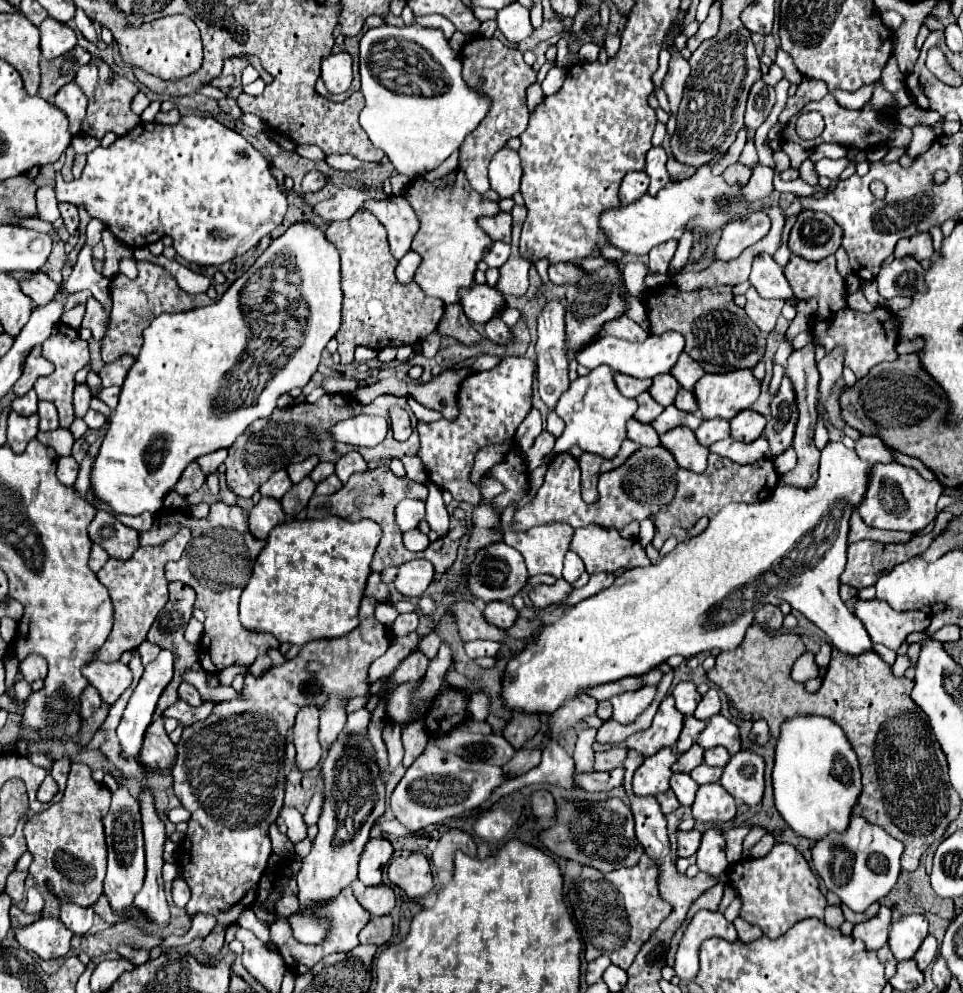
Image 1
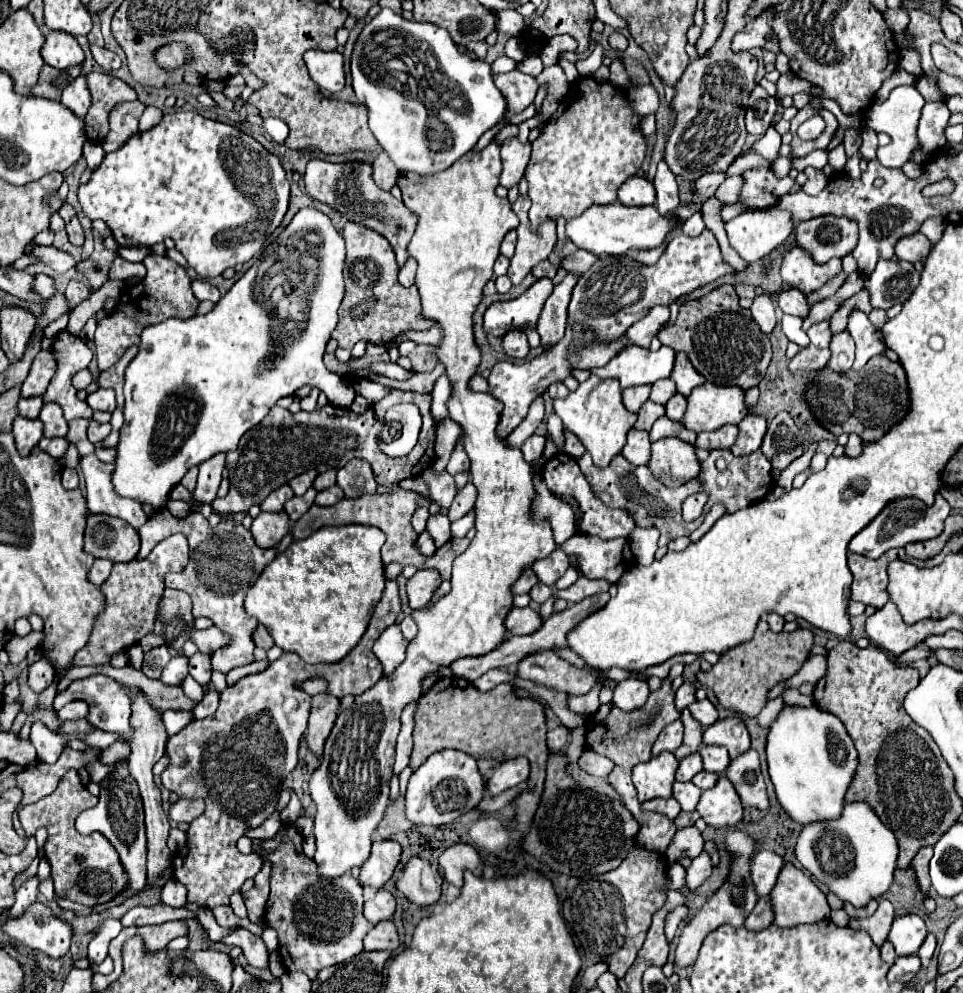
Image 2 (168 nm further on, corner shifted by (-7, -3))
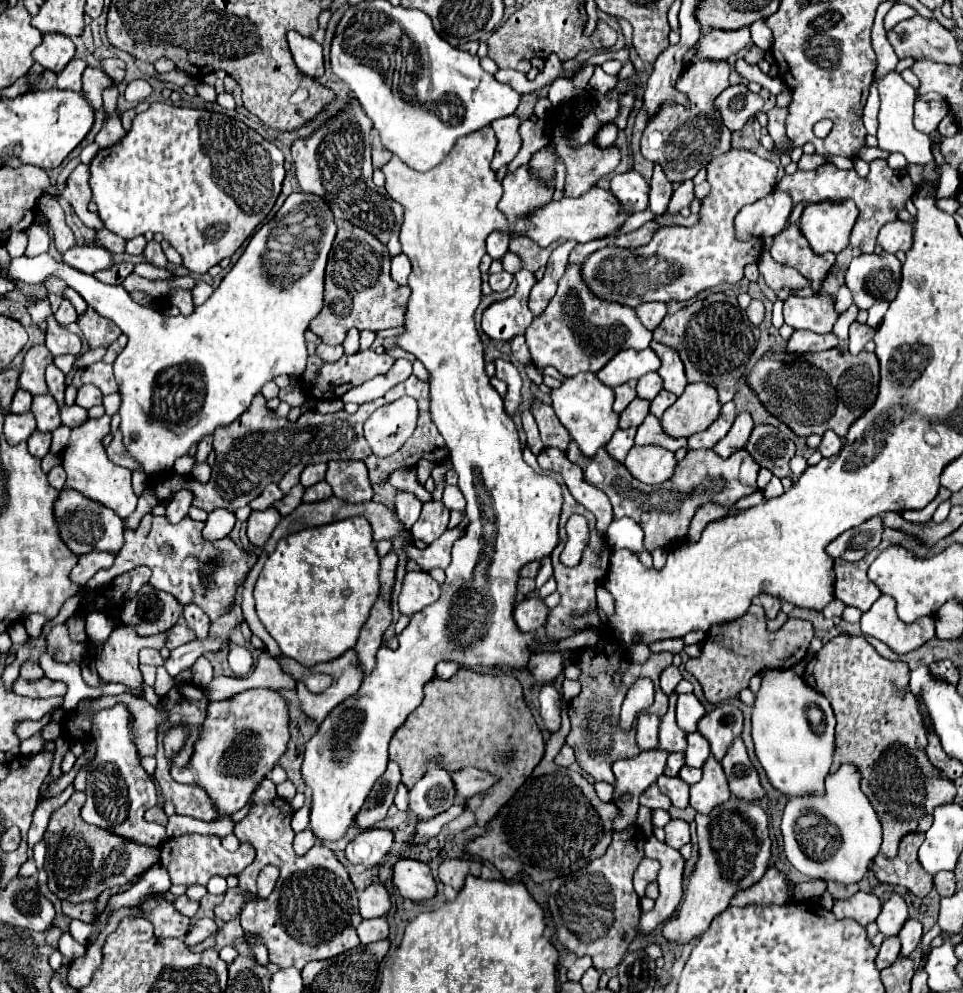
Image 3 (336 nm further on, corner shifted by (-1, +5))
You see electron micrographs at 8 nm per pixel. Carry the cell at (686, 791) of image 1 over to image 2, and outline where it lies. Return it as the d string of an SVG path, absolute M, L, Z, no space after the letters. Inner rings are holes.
M676 781L676 783L672 785L672 797L680 803L682 811L694 811L696 805L698 805L700 795L702 795L702 791L700 791L694 783Z

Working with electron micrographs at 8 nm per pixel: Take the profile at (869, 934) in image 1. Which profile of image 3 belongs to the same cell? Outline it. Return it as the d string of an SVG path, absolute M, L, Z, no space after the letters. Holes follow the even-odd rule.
M858 891L858 895L850 897L848 901L836 901L832 913L838 919L842 919L842 915L850 917L850 919L856 919L862 927L866 927L868 923L876 921L880 907L882 907L882 903L874 893Z

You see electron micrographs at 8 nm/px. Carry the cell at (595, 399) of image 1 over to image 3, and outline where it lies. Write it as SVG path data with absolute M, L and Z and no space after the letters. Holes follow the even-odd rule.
M584 371L570 379L564 379L564 383L558 389L550 391L550 399L552 399L552 407L554 407L560 423L570 431L572 439L578 443L580 451L586 457L594 457L596 451L600 447L604 447L610 441L610 437L614 435L614 431L618 429L620 415L614 413L614 409L612 409L614 391L612 391L612 387L606 387L596 377L596 373Z

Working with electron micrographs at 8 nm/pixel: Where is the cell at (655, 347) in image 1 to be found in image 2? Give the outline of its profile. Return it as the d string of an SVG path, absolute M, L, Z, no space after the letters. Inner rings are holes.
M630 345L624 351L620 351L608 365L592 371L594 375L598 375L600 379L618 379L620 387L638 387L638 385L652 385L658 379L664 379L670 375L672 367L674 367L674 357L676 353L670 347L660 347L658 351L650 351L638 345Z

